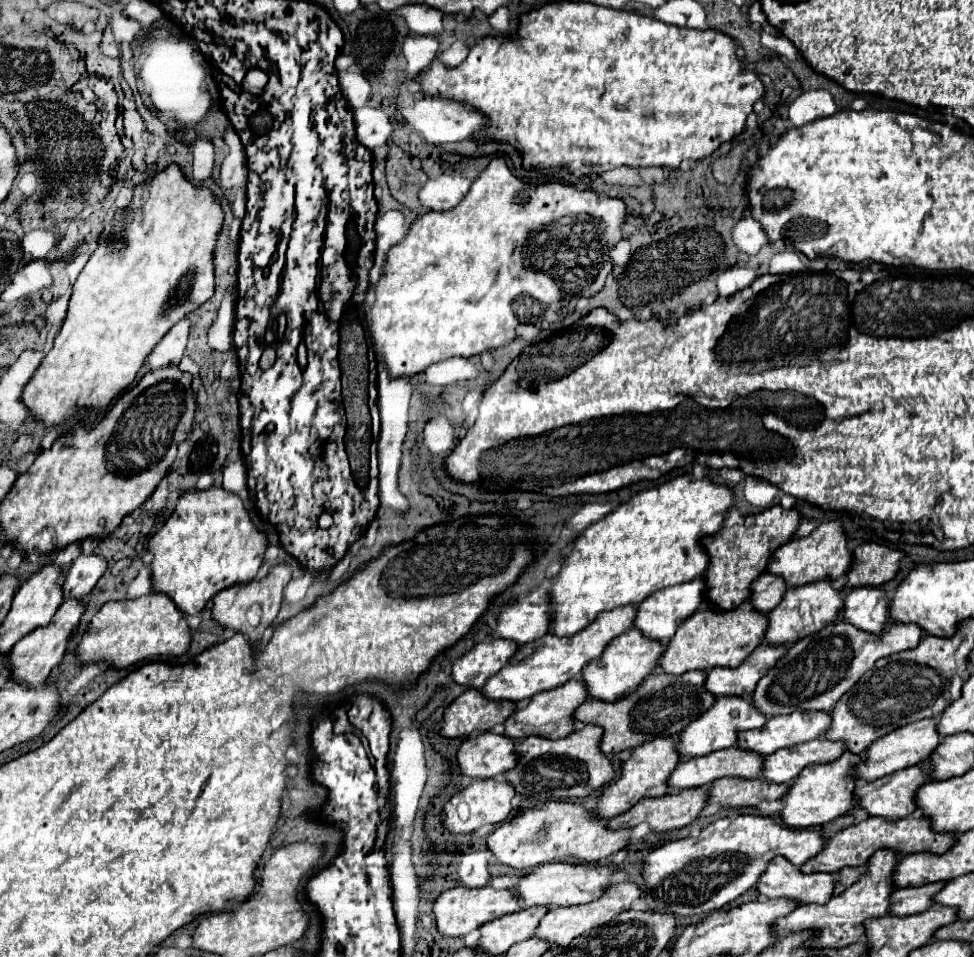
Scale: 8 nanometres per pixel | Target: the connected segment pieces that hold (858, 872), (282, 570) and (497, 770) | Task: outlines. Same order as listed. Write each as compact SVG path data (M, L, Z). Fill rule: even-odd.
M845 867L838 872L837 884L849 888L866 872L866 867Z
M278 563L262 579L254 579L254 581L248 581L248 583L238 583L238 585L222 589L214 597L212 615L222 627L234 629L234 631L246 635L252 643L258 643L262 639L262 633L264 633L266 625L276 619L280 603L282 603L282 589L288 585L290 579L292 579L290 565L288 563Z
M484 731L476 737L468 737L458 749L458 767L468 777L490 779L516 767L520 755L516 753L516 741Z

